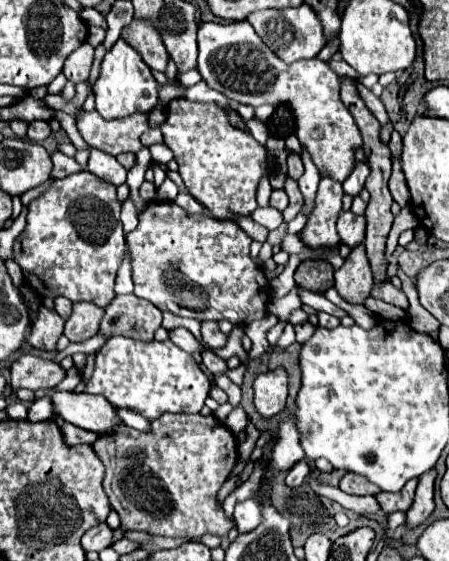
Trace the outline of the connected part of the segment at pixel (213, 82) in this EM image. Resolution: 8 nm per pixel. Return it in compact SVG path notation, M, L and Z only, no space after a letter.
M207 21L207 23L201 23L197 41L199 41L197 71L201 73L203 81L211 89L223 93L231 101L253 105L253 107L259 107L263 103L271 103L271 105L289 103L293 107L293 113L295 113L295 125L297 125L295 131L299 135L299 141L309 149L321 175L329 175L341 183L347 179L347 175L351 173L351 169L355 165L353 151L357 147L361 147L361 135L359 135L359 129L353 121L353 115L349 113L349 109L339 99L339 75L333 73L327 67L327 63L323 63L319 59L297 61L293 65L281 63L275 57L275 53L265 43L259 41L259 35L255 33L255 29L247 21L231 21L231 23Z

